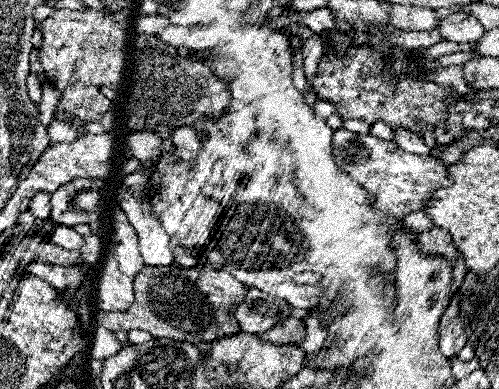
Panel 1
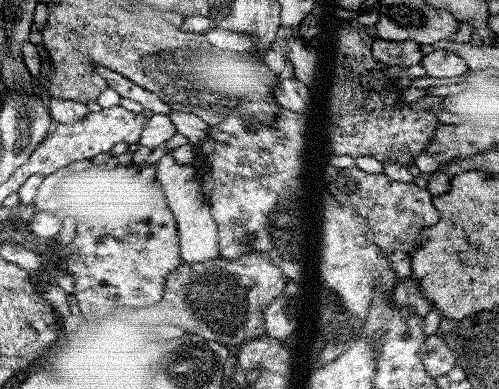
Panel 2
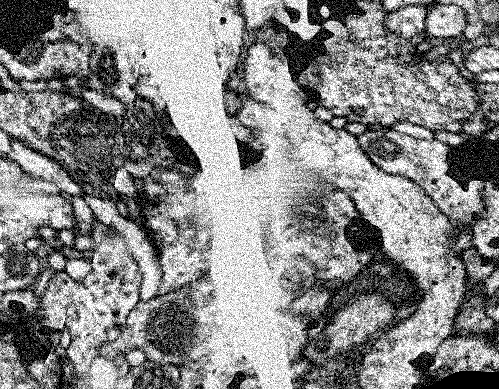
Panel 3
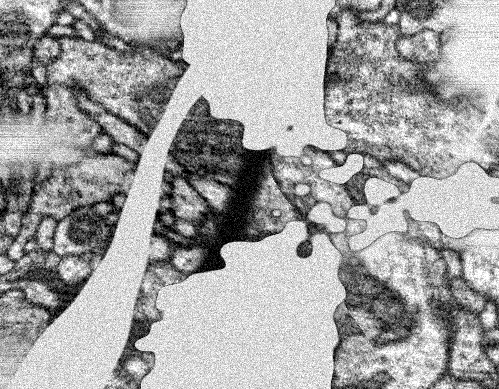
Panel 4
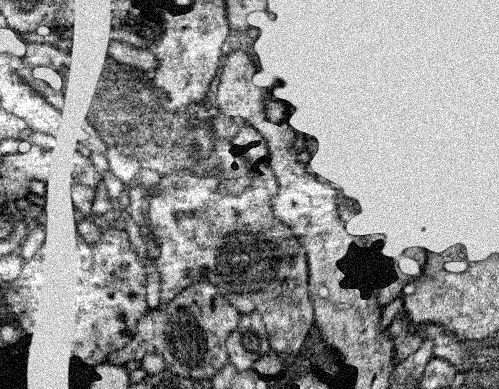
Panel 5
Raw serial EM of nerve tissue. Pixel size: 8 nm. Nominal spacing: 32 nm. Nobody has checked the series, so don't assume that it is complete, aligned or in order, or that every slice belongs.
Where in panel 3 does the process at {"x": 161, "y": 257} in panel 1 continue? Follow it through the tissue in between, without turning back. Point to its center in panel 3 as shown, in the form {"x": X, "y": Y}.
{"x": 139, "y": 244}

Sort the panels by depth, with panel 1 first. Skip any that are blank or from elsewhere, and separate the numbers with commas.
1, 2, 4, 3, 5

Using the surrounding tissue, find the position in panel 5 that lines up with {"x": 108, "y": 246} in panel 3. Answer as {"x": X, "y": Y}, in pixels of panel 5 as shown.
{"x": 109, "y": 244}

